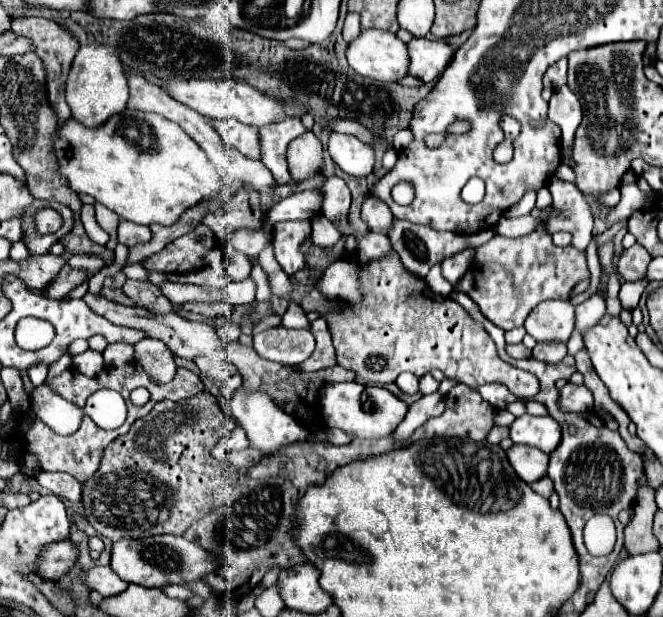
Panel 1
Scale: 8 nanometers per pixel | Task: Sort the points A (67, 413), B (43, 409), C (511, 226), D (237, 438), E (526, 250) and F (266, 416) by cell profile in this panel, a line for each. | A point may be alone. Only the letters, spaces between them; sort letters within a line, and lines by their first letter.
A B
C
D
E
F

